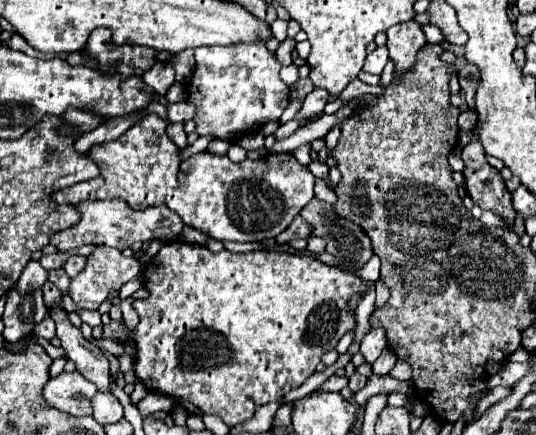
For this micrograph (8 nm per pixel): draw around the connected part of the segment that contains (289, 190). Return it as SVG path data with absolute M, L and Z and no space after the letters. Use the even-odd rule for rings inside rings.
M200 152L186 158L180 166L178 188L168 190L166 206L176 212L182 222L194 230L204 232L216 240L234 240L234 242L262 242L276 238L284 232L290 222L300 214L300 210L314 198L314 176L306 166L298 164L292 154L270 154L260 160L244 160L234 164L228 156L218 156L210 152Z

